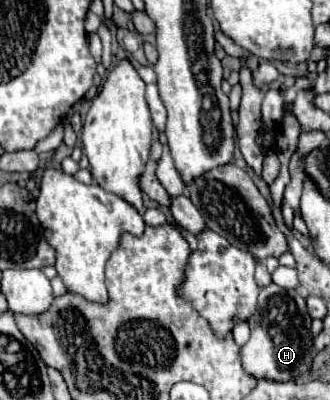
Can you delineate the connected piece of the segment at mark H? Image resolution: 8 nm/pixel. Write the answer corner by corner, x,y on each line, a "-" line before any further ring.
268,284
260,290
258,310
250,318
250,340
242,346
242,364
248,376
256,376
256,380
276,380
290,382
312,372
312,318
306,310
306,300
296,290
280,288
278,284

